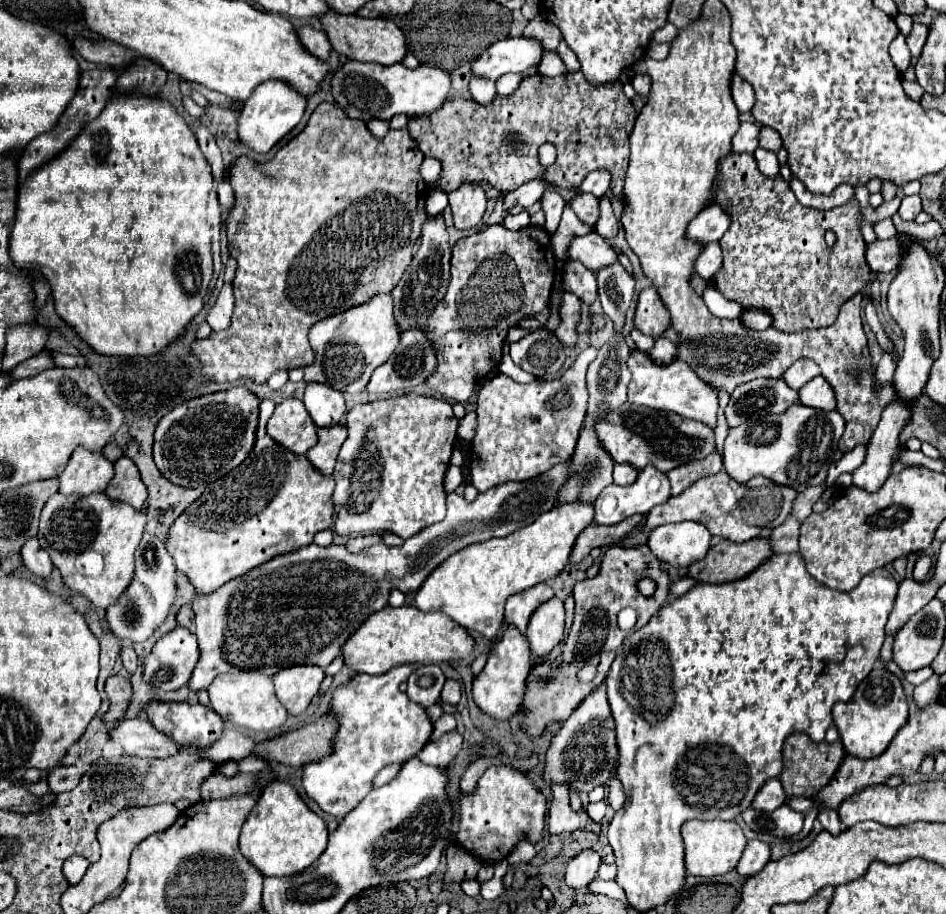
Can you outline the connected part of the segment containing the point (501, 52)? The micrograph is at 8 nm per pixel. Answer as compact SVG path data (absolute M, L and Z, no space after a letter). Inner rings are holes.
M512 37L490 45L470 67L472 77L498 81L506 73L522 73L524 69L538 65L544 49L536 39Z

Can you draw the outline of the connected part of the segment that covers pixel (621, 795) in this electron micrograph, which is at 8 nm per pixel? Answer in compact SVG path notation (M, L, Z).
M614 777L612 781L610 781L610 791L608 791L608 803L610 803L610 807L614 809L614 811L618 811L620 807L622 807L622 803L626 801L626 793L624 793L624 789L622 789L622 783Z

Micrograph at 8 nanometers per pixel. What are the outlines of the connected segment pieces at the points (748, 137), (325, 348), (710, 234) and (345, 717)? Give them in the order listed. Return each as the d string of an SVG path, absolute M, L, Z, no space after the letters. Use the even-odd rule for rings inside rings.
M742 123L738 133L732 137L732 151L734 153L754 153L758 147L758 133L760 127L754 123Z
M372 295L362 305L326 317L312 325L308 337L314 351L314 363L304 369L304 381L326 383L342 393L360 393L366 389L372 371L394 353L400 341L400 329L394 319L392 295Z
M708 207L706 211L702 209L686 227L686 239L692 243L708 245L718 241L724 233L726 227L730 227L730 219L726 219L726 211L718 211L718 207Z
M398 665L384 675L358 673L348 683L334 689L330 709L340 719L340 731L334 739L334 753L328 759L304 767L304 789L320 809L332 817L346 817L372 789L376 773L390 763L404 763L418 755L432 735L432 721L424 707L418 707L400 693L398 685L410 677L418 665Z

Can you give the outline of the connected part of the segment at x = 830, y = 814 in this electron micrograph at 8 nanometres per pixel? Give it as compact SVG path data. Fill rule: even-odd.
M822 809L822 811L818 813L818 821L820 821L822 827L824 827L828 833L832 833L832 835L838 835L838 833L842 831L842 823L840 823L840 819L838 819L836 809Z

